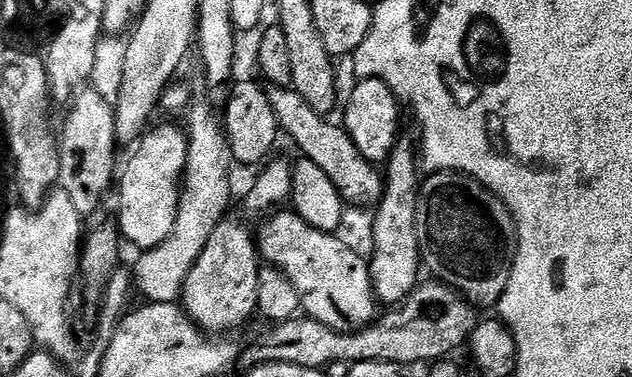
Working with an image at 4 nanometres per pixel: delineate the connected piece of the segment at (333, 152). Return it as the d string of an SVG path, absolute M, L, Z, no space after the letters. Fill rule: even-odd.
M281 84L279 86L268 86L268 99L274 108L276 123L279 124L281 131L289 138L293 144L301 151L303 157L314 160L326 176L330 176L334 188L342 195L345 203L352 206L375 207L384 196L384 176L383 173L373 163L358 152L354 140L349 136L343 125L331 122L332 118L319 114L314 107L306 102L294 90L291 85Z

